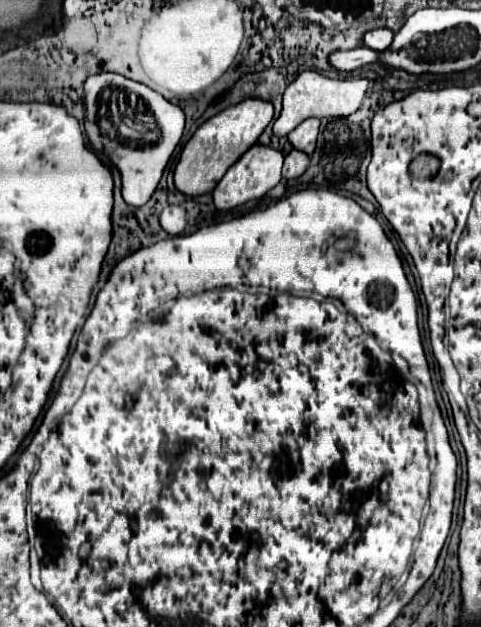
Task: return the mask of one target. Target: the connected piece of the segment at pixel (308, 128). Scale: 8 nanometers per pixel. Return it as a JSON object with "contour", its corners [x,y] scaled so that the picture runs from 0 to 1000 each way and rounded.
{"contour":[[[640,188],[640,191],[632,191],[620,204],[611,204],[599,214],[599,223],[603,223],[603,230],[615,239],[628,239],[636,246],[649,246],[653,242],[653,233],[657,233],[661,204],[665,204],[665,191],[661,188]]]}

